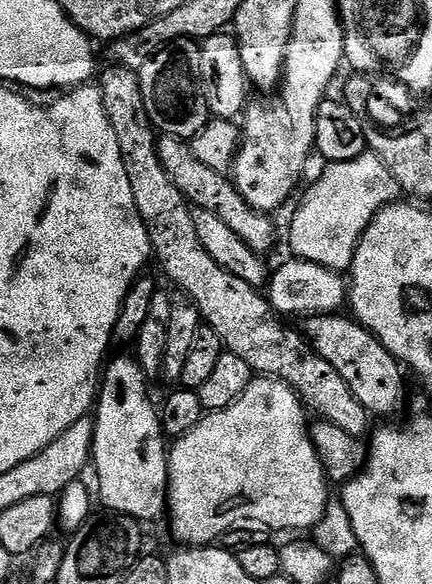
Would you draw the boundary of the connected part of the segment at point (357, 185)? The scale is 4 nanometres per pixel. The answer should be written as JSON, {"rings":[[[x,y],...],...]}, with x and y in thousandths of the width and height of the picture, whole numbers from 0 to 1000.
{"rings":[[[861,260],[836,264],[822,274],[764,277],[750,288],[755,291],[736,301],[734,313],[708,329],[697,354],[681,363],[678,375],[669,380],[669,421],[678,426],[678,442],[738,452],[759,462],[799,466],[815,457],[822,425],[859,377],[891,353],[921,344],[924,320],[896,281],[887,281],[882,269]]]}

